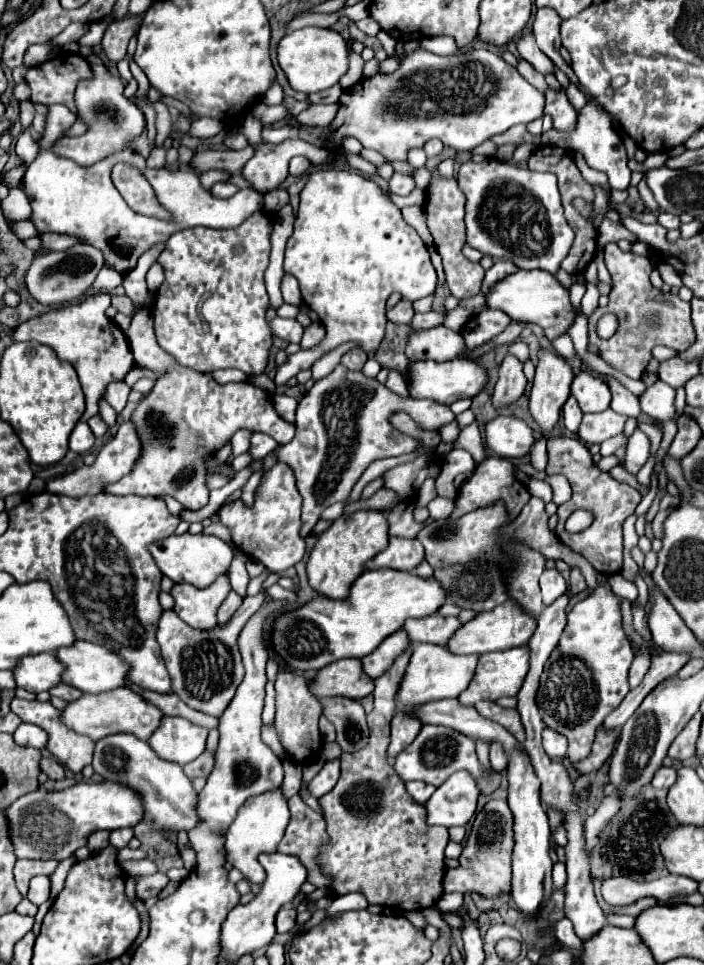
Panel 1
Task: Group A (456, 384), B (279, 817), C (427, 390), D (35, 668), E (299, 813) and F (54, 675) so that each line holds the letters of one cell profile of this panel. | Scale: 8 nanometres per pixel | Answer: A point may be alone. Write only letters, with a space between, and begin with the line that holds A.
A C
B
D F
E

